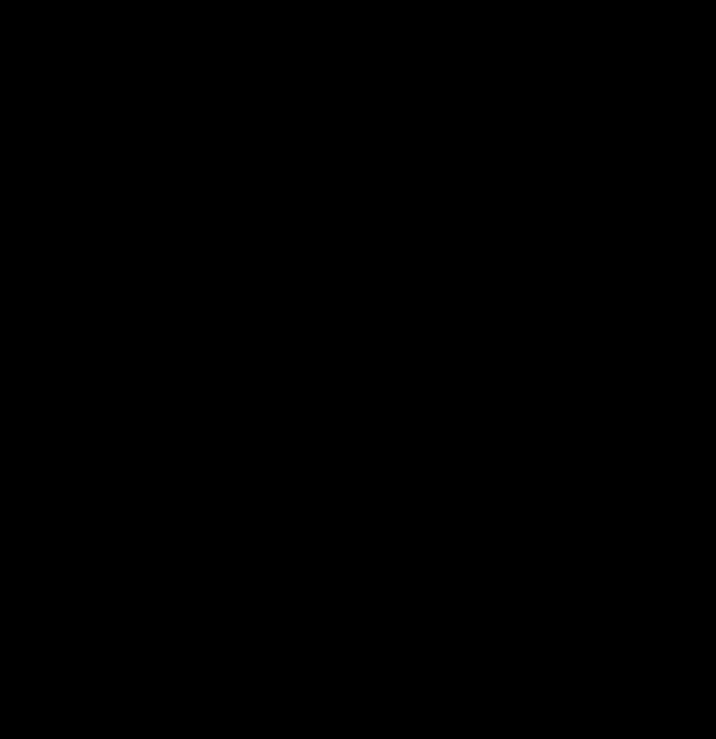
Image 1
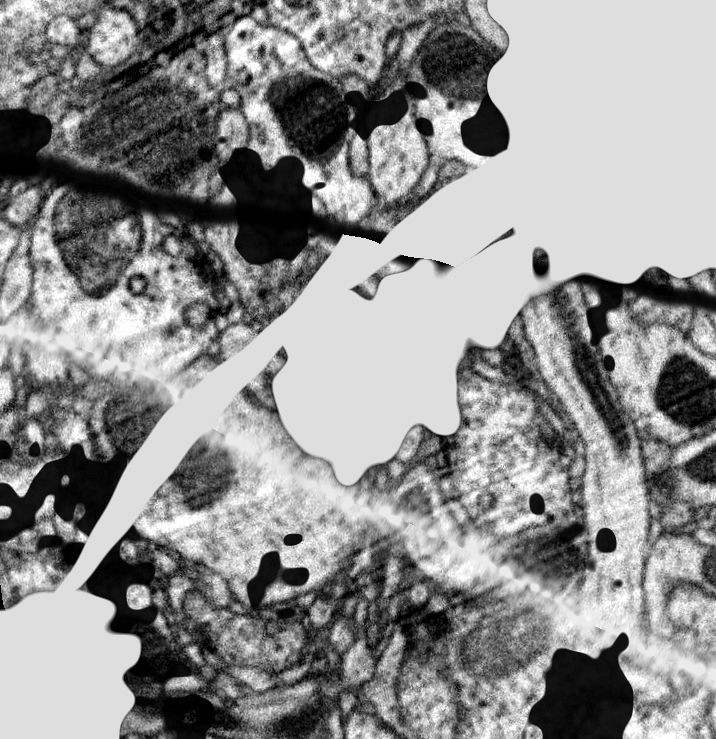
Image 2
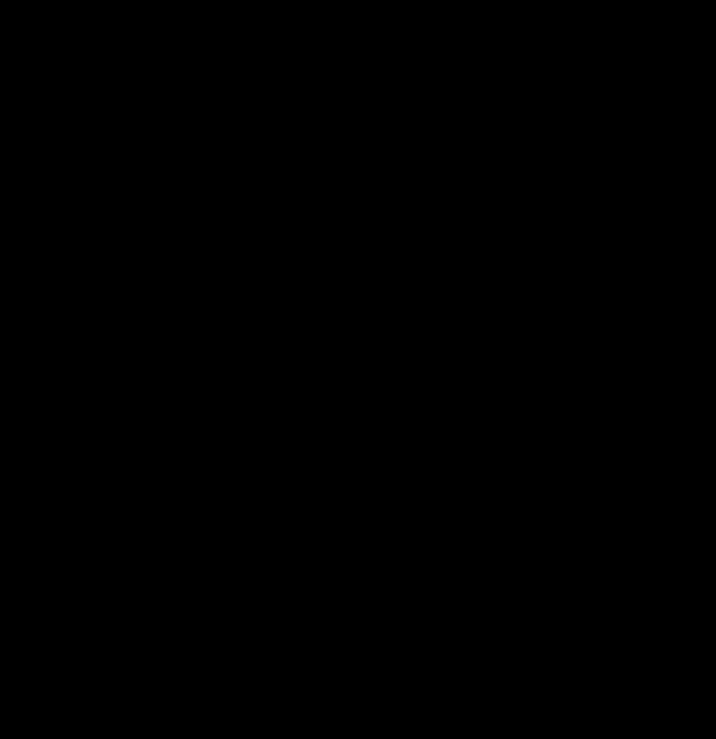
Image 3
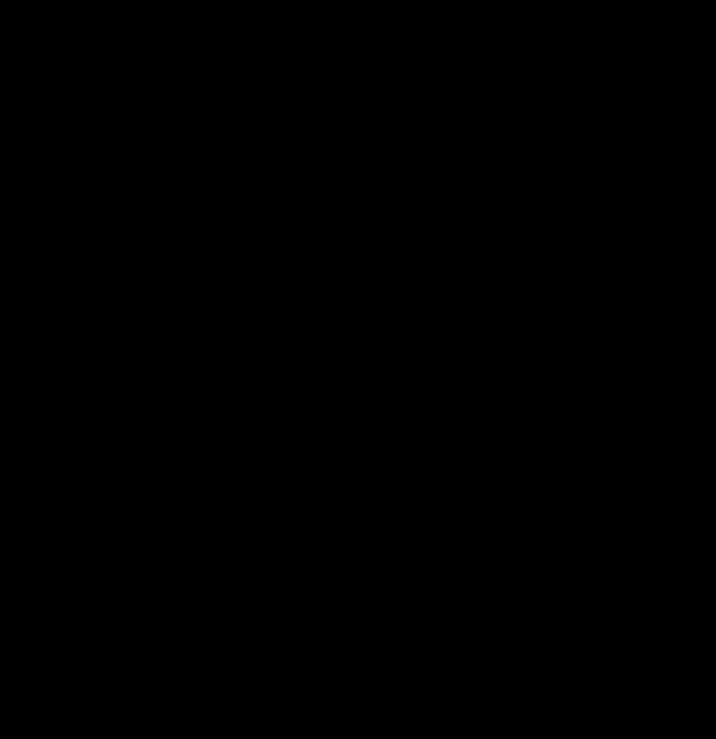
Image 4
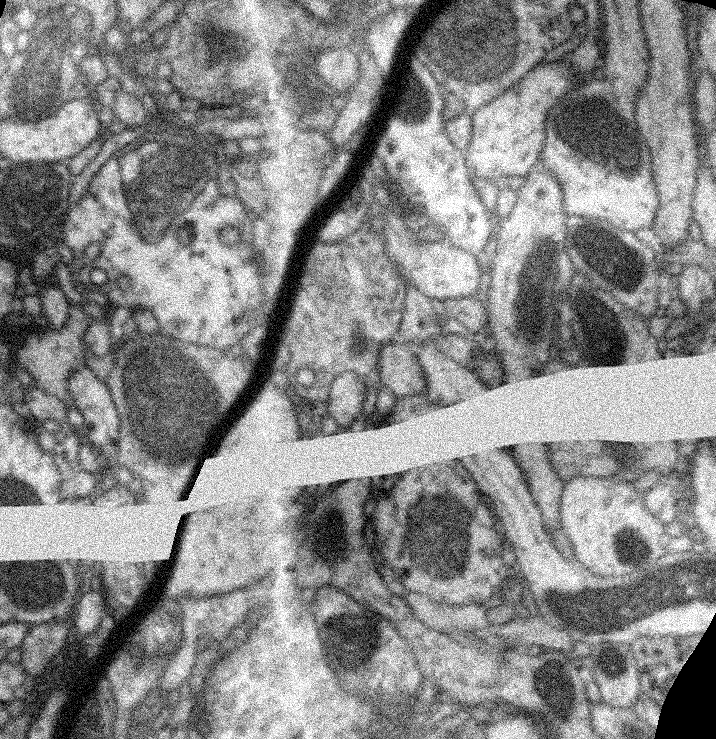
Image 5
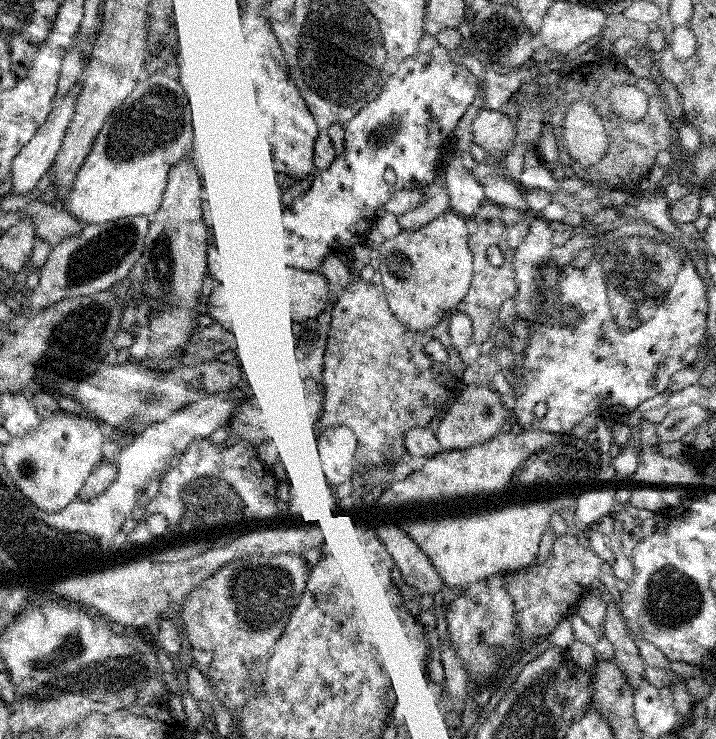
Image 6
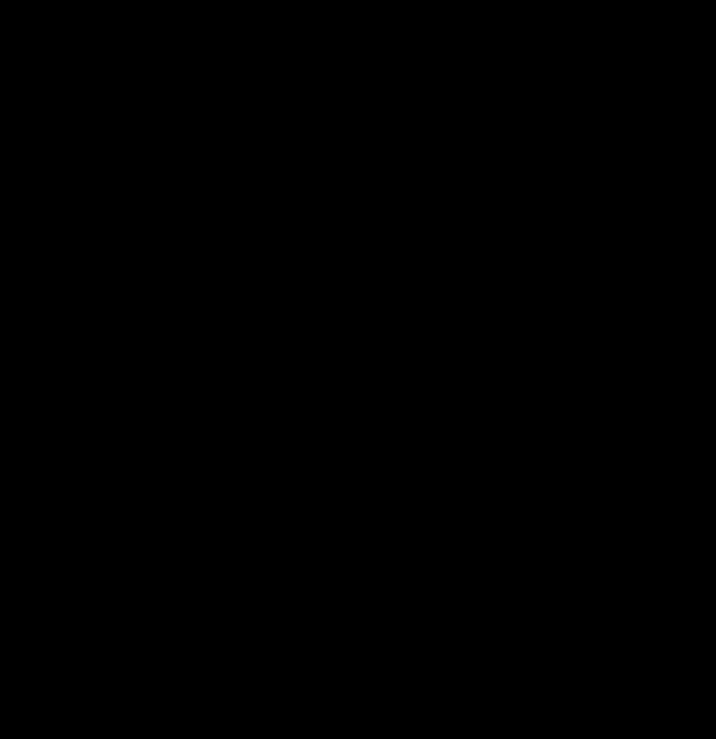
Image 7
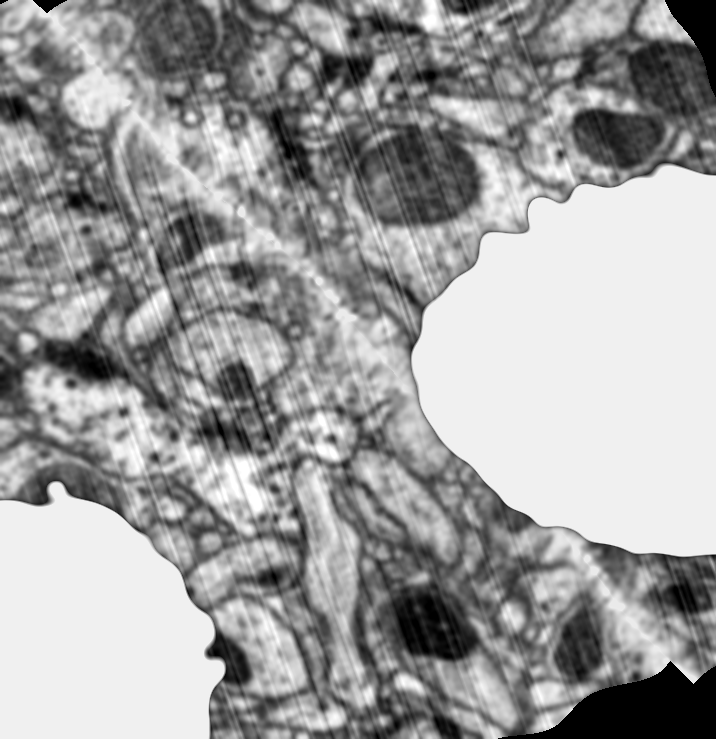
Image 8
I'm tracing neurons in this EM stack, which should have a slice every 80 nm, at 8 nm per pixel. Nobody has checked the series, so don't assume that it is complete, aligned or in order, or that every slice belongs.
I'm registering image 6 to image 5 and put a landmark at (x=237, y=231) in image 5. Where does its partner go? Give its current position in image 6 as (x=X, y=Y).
(x=548, y=302)

